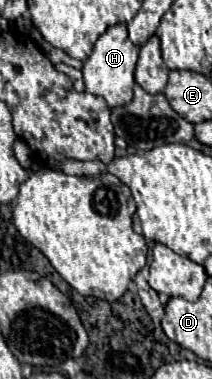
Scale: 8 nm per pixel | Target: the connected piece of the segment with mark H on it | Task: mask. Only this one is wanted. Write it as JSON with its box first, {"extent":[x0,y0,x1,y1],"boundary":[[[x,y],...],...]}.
{"extent":[83,24,139,108],"boundary":[[[125,24],[109,26],[109,30],[105,30],[101,38],[97,38],[91,56],[83,62],[85,92],[103,96],[111,108],[127,104],[133,98],[133,84],[135,84],[133,72],[137,64],[137,54],[139,54],[139,48],[129,40],[127,26]]]}

